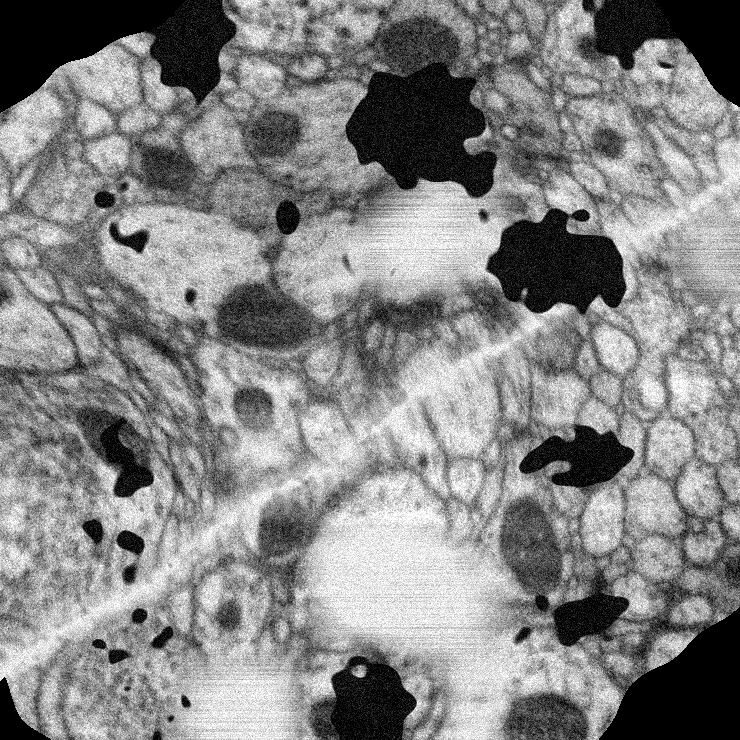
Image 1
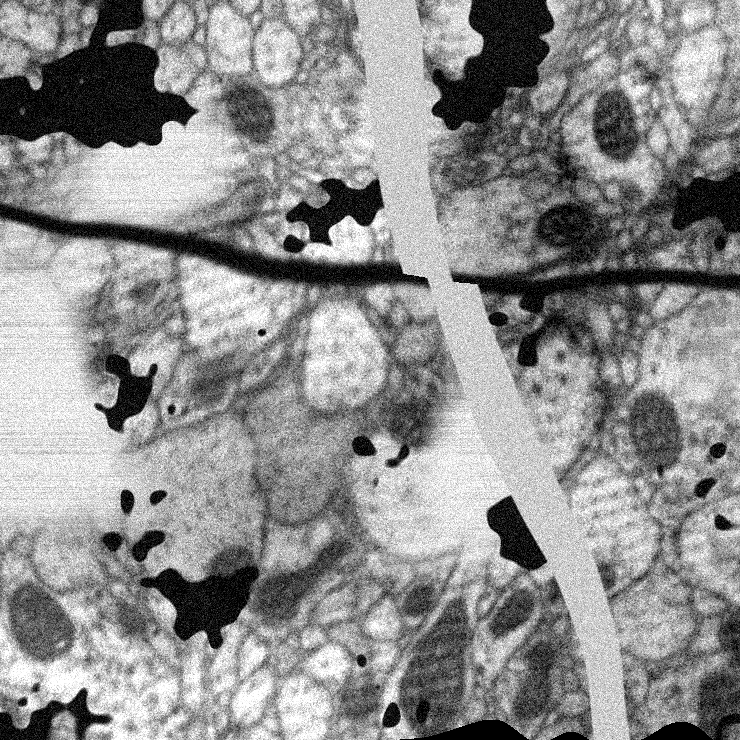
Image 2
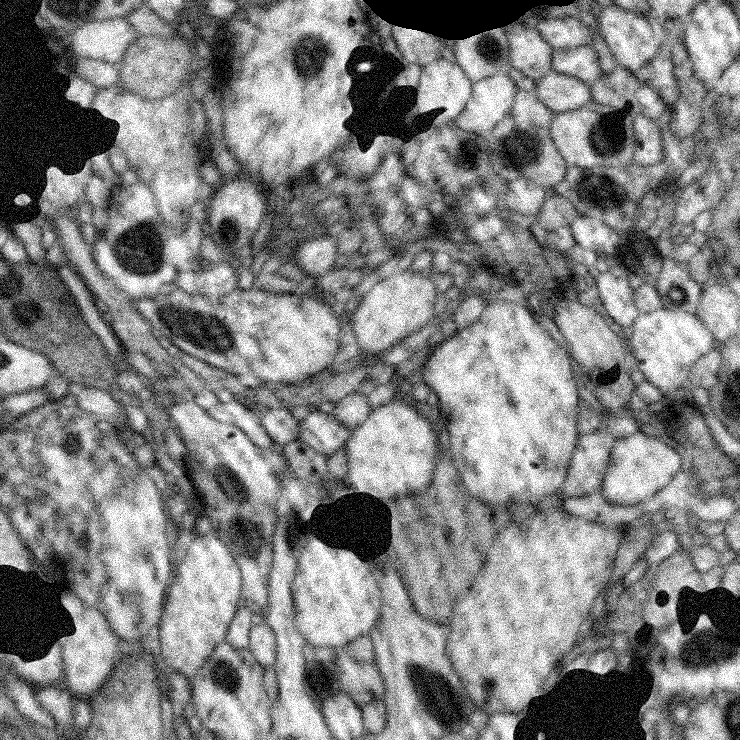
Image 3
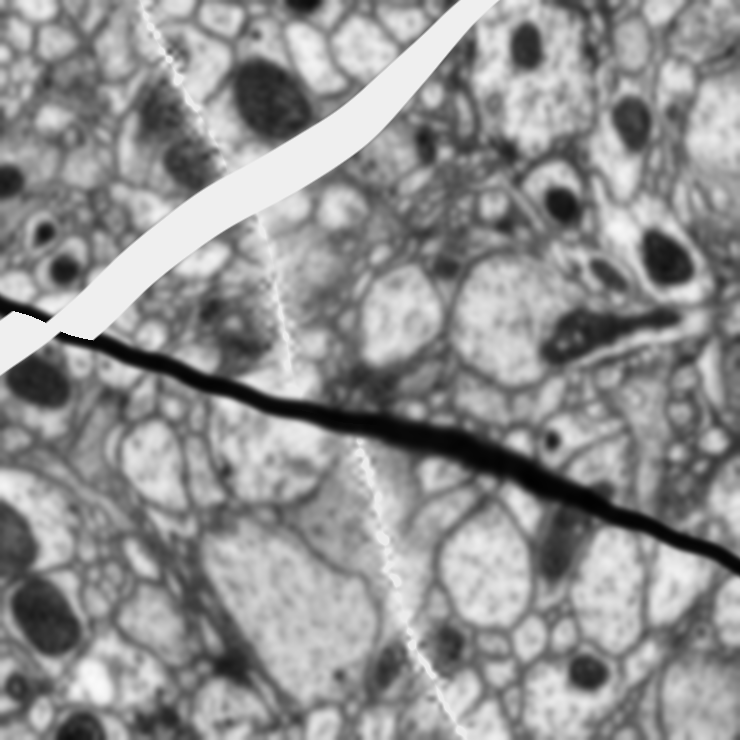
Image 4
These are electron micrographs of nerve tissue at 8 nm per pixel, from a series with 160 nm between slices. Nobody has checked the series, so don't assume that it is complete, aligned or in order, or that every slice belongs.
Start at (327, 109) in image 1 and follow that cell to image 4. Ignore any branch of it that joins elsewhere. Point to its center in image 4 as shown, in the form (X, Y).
(310, 632)

